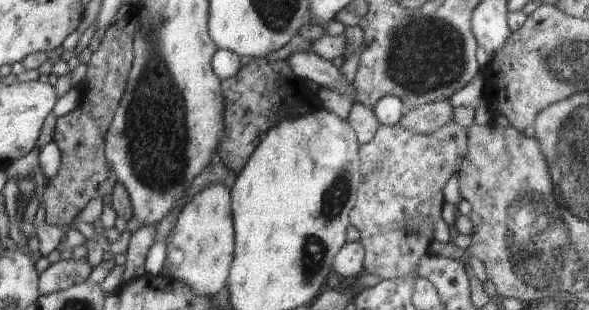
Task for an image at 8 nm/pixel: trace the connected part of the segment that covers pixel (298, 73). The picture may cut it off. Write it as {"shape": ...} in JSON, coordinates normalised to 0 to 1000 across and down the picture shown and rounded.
{"shape":[[[531,165],[501,168],[486,190],[494,213],[499,248],[508,255],[528,258],[540,277],[555,277],[582,310],[594,310],[601,326],[603,287],[598,268],[587,258],[576,223],[559,194],[545,187]]]}

